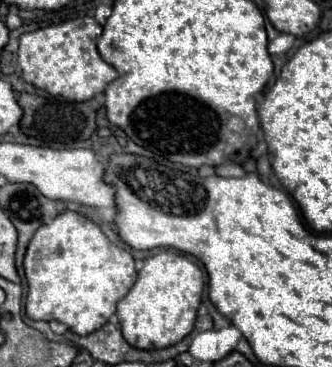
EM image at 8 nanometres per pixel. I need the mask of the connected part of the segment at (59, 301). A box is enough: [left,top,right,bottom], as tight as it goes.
[23,211,137,335]

